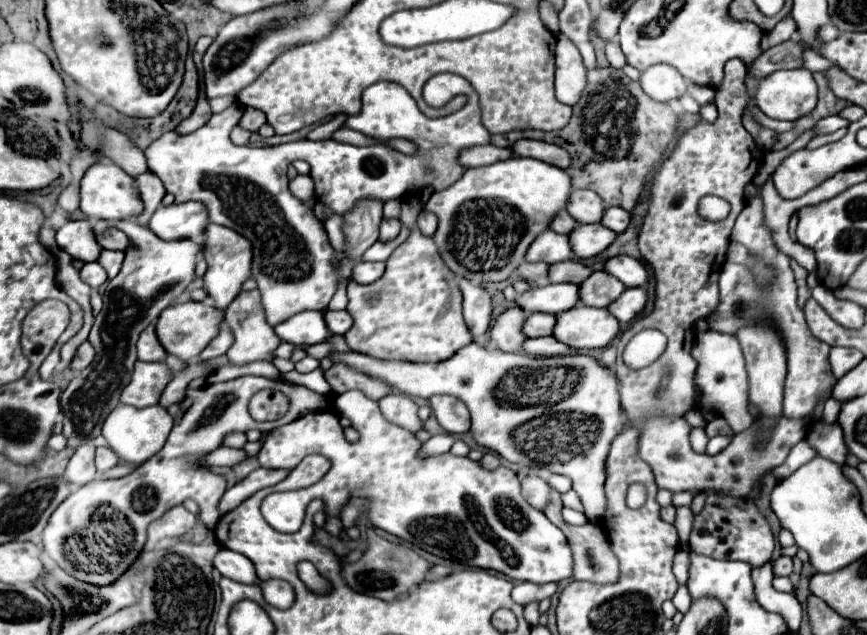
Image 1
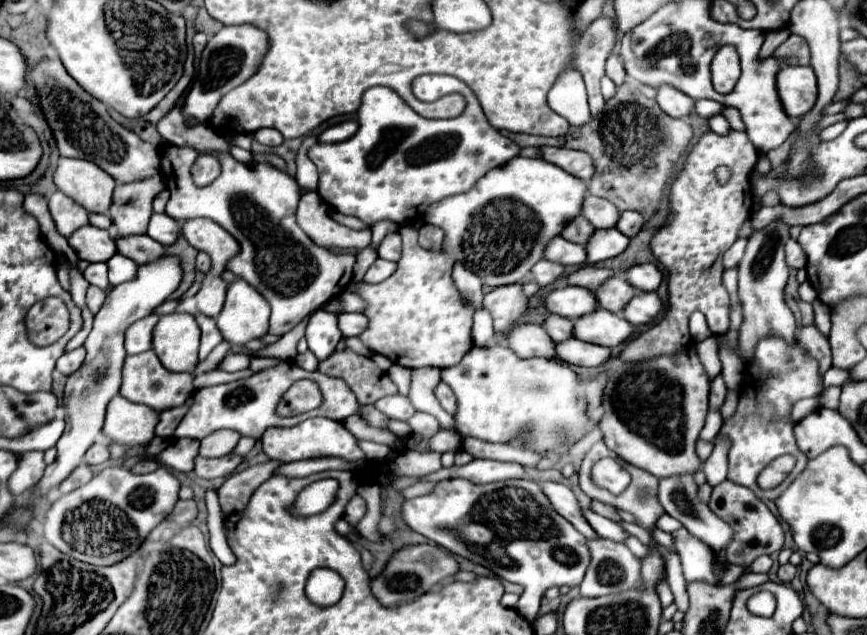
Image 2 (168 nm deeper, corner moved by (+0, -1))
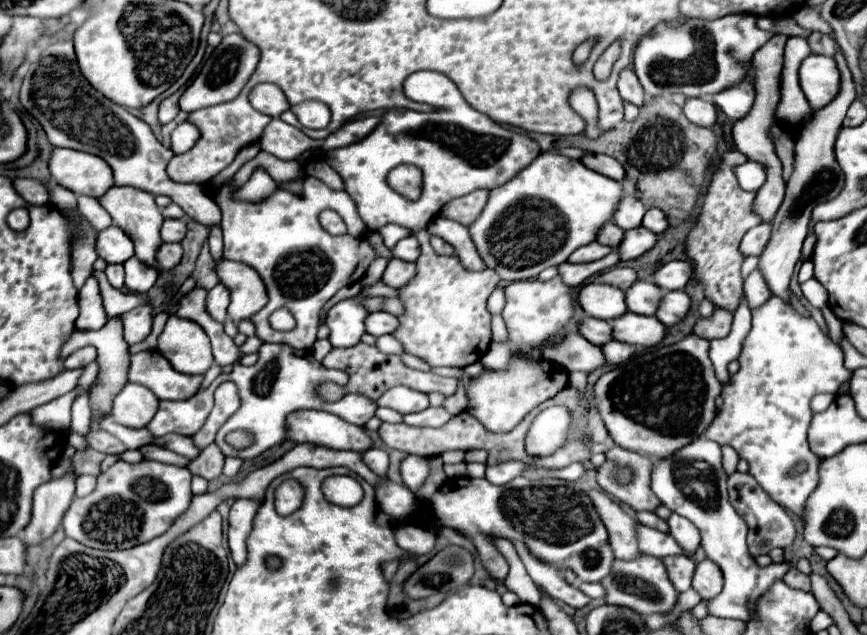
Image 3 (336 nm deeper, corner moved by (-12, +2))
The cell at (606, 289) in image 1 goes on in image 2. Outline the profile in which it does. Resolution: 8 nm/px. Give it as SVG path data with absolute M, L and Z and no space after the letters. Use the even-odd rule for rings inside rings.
M614 275L612 279L606 281L606 285L600 285L600 289L596 289L594 293L598 299L598 307L608 309L612 313L620 313L628 305L628 301L636 295L636 289L620 275Z

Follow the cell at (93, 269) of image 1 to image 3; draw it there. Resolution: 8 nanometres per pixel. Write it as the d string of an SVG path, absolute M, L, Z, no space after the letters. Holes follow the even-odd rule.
M108 264L104 272L108 276L108 282L114 288L122 288L124 286L124 268L122 268L122 264Z

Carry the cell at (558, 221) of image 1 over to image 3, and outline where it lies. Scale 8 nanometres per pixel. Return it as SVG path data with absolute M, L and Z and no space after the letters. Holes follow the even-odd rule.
M606 222L606 224L598 230L598 234L596 234L596 242L606 244L606 246L610 246L610 248L616 248L616 246L620 244L622 236L624 236L624 230L620 230L620 228L618 228L616 224L612 224L612 222Z

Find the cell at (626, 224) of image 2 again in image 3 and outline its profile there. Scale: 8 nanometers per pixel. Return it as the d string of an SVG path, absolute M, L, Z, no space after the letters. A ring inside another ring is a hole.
M650 208L650 210L646 212L646 216L644 216L642 226L648 228L648 230L652 230L654 234L660 234L660 232L664 232L664 230L668 228L668 220L666 220L666 216L664 216L662 210Z

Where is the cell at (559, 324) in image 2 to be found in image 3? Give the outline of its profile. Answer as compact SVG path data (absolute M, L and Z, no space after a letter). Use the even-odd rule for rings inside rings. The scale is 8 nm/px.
M586 316L586 318L580 320L578 332L580 332L588 342L592 342L592 344L596 344L596 346L602 346L602 344L606 344L608 340L612 340L612 336L610 336L610 332L612 332L610 324L608 324L606 320L598 320L598 318L590 318L590 316Z

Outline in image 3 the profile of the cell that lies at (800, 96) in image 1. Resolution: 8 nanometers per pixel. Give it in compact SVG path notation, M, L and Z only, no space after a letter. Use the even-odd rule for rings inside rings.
M810 54L800 64L800 88L814 112L824 108L838 94L838 84L840 72L830 56Z

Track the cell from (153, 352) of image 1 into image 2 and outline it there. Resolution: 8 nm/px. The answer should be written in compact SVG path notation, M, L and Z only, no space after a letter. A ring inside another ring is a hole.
M150 315L150 317L142 317L136 323L132 323L126 333L124 333L124 345L128 355L136 355L136 353L144 353L152 347L152 329L158 323L158 315Z

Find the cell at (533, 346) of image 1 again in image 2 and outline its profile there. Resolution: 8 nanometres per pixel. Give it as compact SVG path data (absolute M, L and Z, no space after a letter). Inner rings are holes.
M572 339L572 341L556 343L556 355L560 357L560 361L570 363L570 365L600 367L610 359L612 349L600 347L600 345L592 345L592 343L580 341L580 339Z

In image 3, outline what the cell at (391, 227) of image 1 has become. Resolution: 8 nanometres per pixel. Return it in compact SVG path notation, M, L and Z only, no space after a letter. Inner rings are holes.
M414 236L402 238L402 240L392 248L392 254L394 254L394 258L406 260L406 262L416 262L416 258L418 258L418 254L420 254L420 248L418 248L416 238L414 238Z

